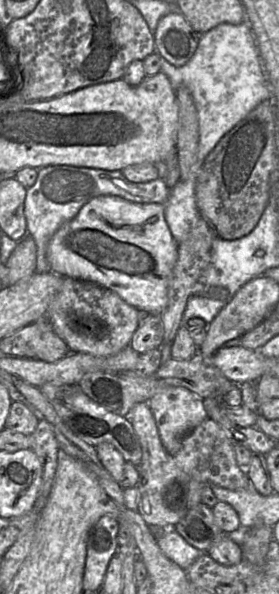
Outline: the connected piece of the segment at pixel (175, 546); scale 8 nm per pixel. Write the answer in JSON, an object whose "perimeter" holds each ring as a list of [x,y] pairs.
{"perimeter":[[[173,528],[157,536],[157,543],[162,553],[185,571],[203,553],[191,546]]]}

